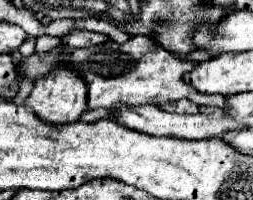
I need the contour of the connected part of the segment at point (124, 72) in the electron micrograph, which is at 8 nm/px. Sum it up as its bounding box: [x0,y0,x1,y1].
[21,36,225,108]

